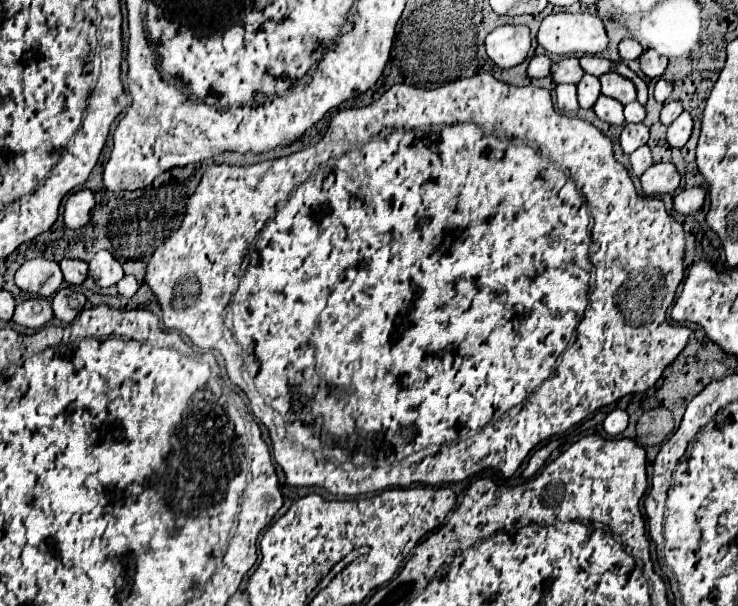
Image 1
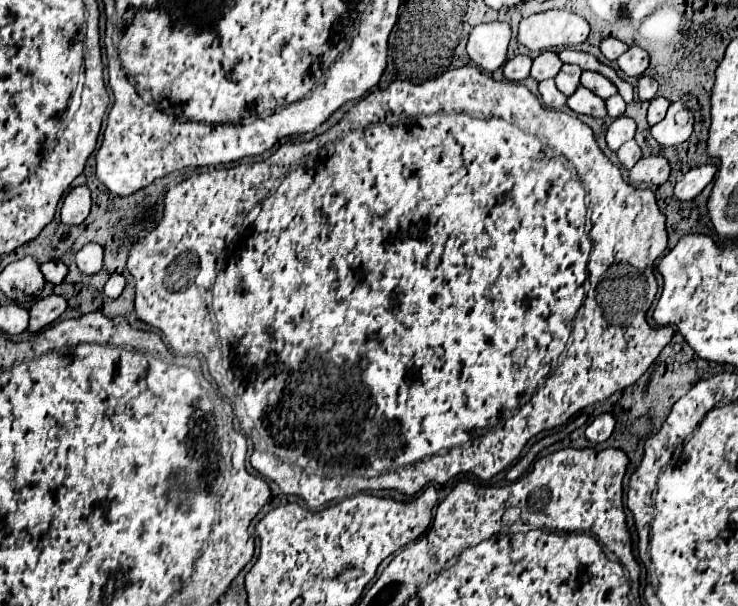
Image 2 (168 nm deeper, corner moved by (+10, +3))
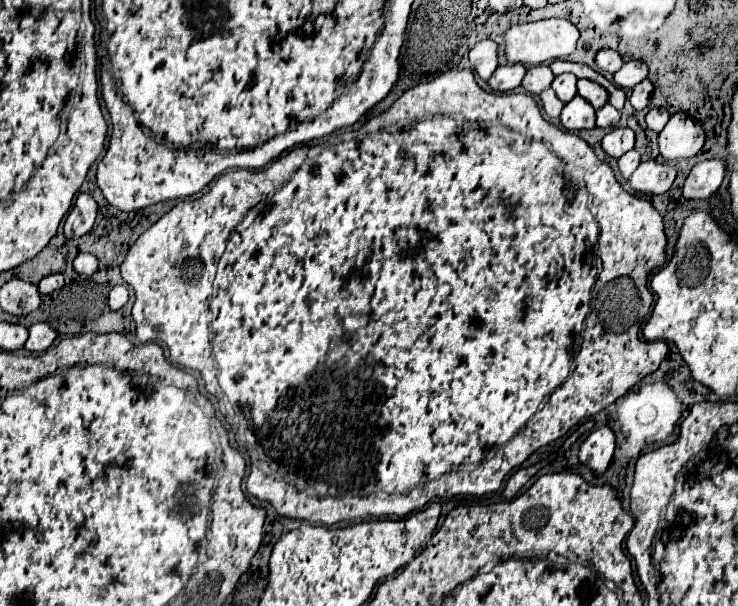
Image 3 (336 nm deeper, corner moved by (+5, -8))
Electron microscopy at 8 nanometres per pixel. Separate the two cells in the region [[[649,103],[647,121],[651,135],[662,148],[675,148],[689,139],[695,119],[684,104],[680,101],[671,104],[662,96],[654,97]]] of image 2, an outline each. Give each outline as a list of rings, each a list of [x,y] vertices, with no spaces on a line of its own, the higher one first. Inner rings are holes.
[[[662,96],[654,97],[654,99],[651,99],[649,103],[650,106],[647,109],[647,121],[650,126],[654,126],[664,118],[671,103],[668,99],[665,99]]]
[[[676,101],[670,104],[663,119],[651,126],[651,135],[662,148],[675,148],[689,139],[693,133],[694,120],[693,113]]]

